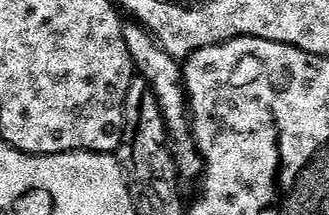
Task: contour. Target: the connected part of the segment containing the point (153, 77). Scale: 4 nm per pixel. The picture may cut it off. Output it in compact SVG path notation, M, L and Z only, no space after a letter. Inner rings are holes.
M138 24L124 25L123 39L129 48L129 56L138 77L150 84L153 96L157 98L161 116L167 125L167 140L171 148L171 155L175 157L175 166L179 170L180 179L198 179L203 173L203 158L199 155L199 149L195 146L195 135L191 132L187 91L183 85L180 63L173 56L169 56L169 52L162 50L154 36Z

